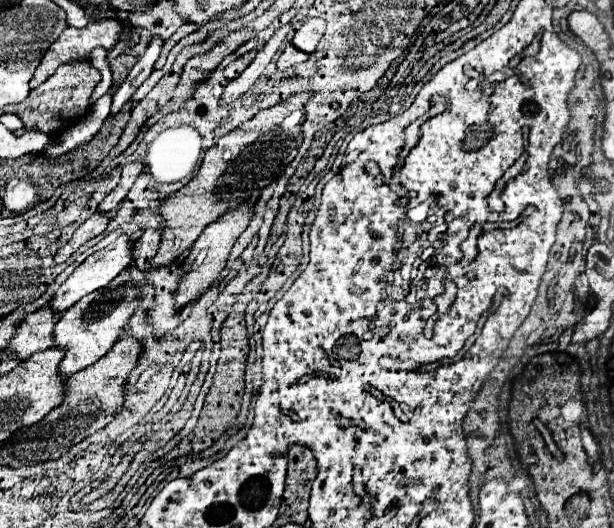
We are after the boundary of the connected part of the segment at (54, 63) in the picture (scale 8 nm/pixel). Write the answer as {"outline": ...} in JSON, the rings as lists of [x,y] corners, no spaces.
{"outline":[[[94,19],[90,21],[84,29],[76,27],[66,27],[66,31],[50,45],[46,55],[42,57],[30,87],[42,85],[60,65],[64,63],[74,63],[74,61],[88,61],[92,49],[104,47],[110,51],[118,39],[120,31],[124,31],[124,23],[118,19]]]}

